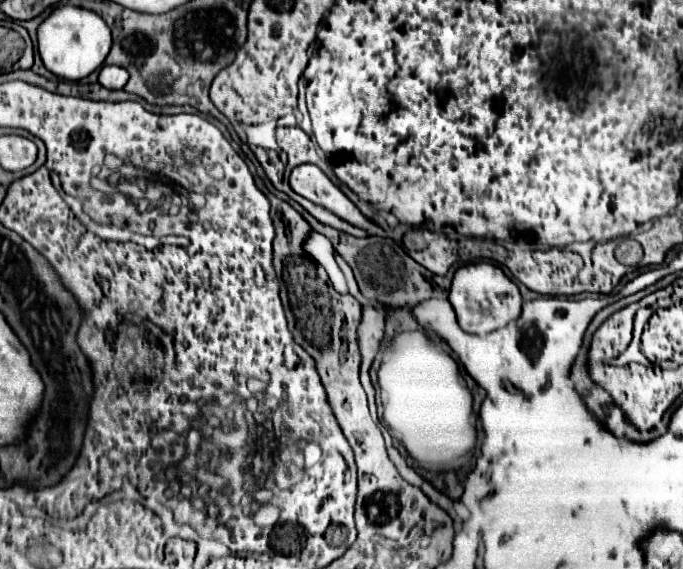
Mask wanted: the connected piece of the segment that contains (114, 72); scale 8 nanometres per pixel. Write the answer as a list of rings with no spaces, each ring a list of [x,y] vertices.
[[[104,66],[100,70],[100,84],[108,90],[120,90],[128,82],[128,72],[120,66]]]

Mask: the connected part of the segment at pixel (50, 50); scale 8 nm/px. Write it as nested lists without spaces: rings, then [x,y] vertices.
[[[70,4],[58,6],[38,28],[40,58],[52,74],[64,80],[82,80],[98,70],[110,52],[110,44],[110,28],[104,24],[104,20],[92,10],[76,8]]]

